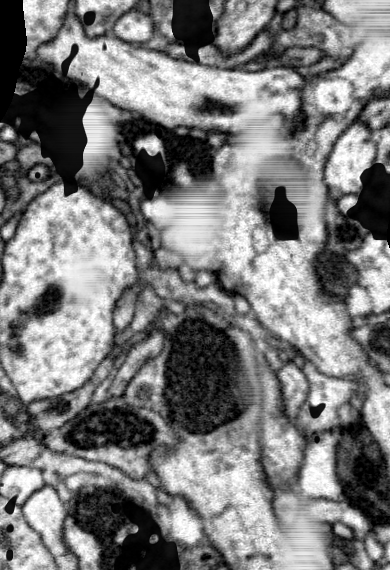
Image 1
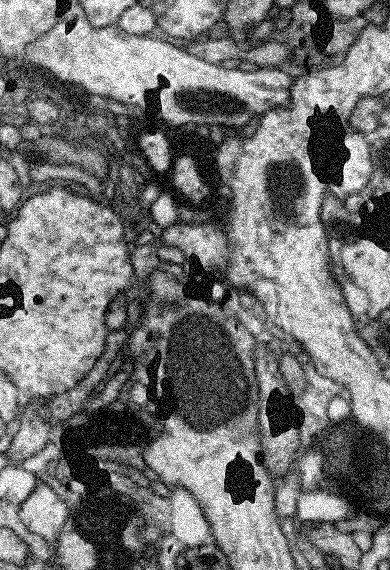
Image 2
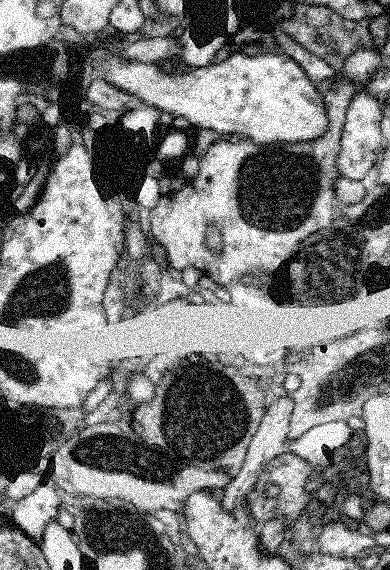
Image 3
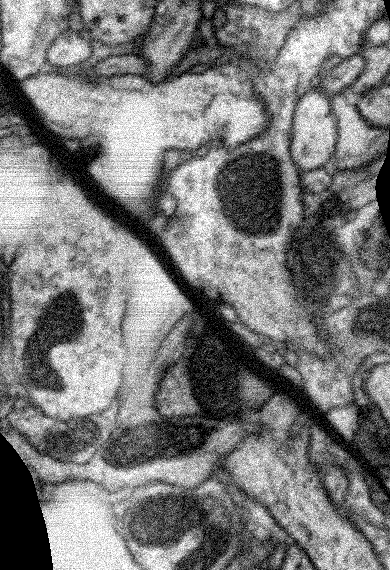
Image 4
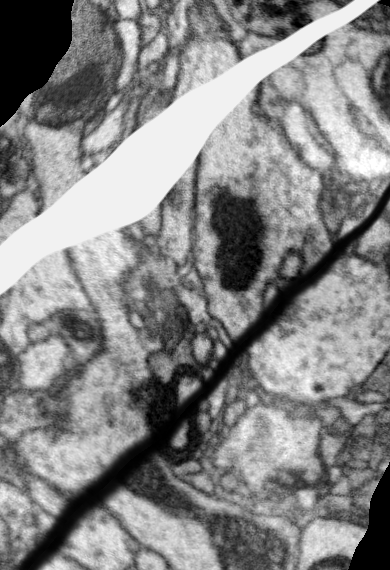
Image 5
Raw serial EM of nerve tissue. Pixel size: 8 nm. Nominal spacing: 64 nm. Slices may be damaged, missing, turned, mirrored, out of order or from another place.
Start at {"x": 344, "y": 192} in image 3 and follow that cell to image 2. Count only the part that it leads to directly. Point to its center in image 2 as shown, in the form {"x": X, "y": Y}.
{"x": 354, "y": 203}

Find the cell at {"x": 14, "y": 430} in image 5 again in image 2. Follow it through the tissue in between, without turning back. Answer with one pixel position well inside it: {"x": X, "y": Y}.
{"x": 366, "y": 118}

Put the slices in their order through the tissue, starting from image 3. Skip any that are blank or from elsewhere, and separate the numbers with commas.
3, 4, 1, 2, 5

